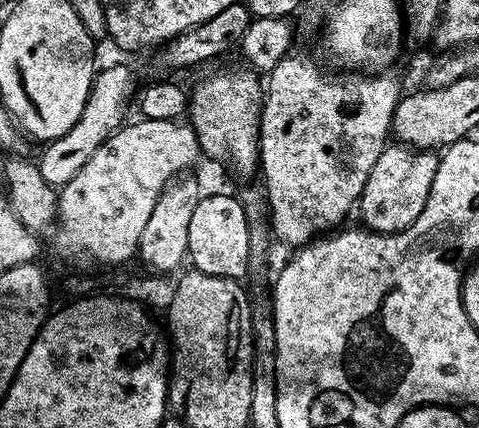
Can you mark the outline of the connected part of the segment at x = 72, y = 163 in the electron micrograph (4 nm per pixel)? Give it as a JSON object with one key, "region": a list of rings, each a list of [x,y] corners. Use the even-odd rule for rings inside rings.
{"region":[[[115,64],[105,69],[103,67],[96,73],[91,83],[90,96],[87,97],[86,106],[82,110],[77,124],[65,134],[48,143],[37,158],[37,165],[41,176],[49,185],[61,188],[81,170],[82,165],[93,156],[93,152],[120,126],[124,125],[125,110],[132,96],[134,97],[135,80],[132,72],[123,64]]]}

